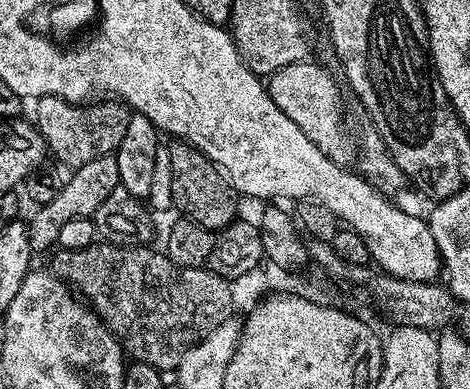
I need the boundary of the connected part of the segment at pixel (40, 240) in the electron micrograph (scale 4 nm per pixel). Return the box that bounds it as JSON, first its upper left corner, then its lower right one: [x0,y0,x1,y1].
[27,154,121,254]

